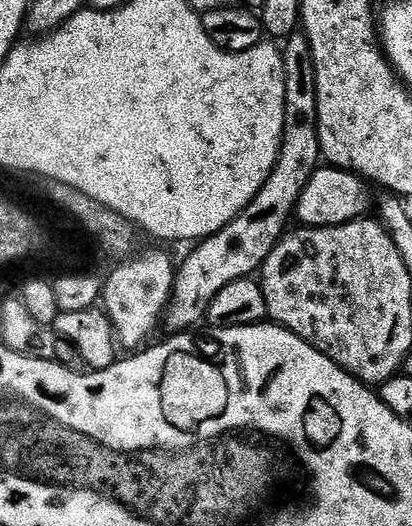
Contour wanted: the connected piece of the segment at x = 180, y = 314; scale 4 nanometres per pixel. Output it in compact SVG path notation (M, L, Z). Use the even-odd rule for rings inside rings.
M303 34L292 35L286 41L285 51L282 51L281 57L284 60L284 68L285 68L285 114L284 114L284 136L281 138L281 150L280 156L277 158L277 164L275 168L272 170L271 176L264 182L263 188L259 190L259 192L253 197L252 201L249 202L247 208L239 214L235 221L228 222L221 230L217 230L216 233L212 234L209 238L200 239L196 243L197 246L193 251L190 252L189 255L185 258L185 263L180 263L179 271L177 273L177 280L173 285L173 296L169 300L169 309L165 312L163 316L164 325L169 326L177 326L173 328L193 328L193 325L196 324L197 321L204 319L206 315L209 313L209 305L211 304L211 300L215 300L215 296L219 296L219 292L223 292L223 288L227 284L231 284L235 280L239 280L240 278L248 278L250 276L256 275L258 271L261 269L261 265L267 260L267 256L271 256L271 252L273 251L269 244L274 242L276 245L284 238L286 232L288 231L287 224L290 220L292 221L294 212L296 211L297 202L299 196L303 192L303 188L306 187L306 184L310 182L311 176L314 174L315 170L320 167L323 155L321 152L321 141L318 139L318 96L317 96L317 73L314 68L314 60L313 60L313 50L310 48L309 40Z

